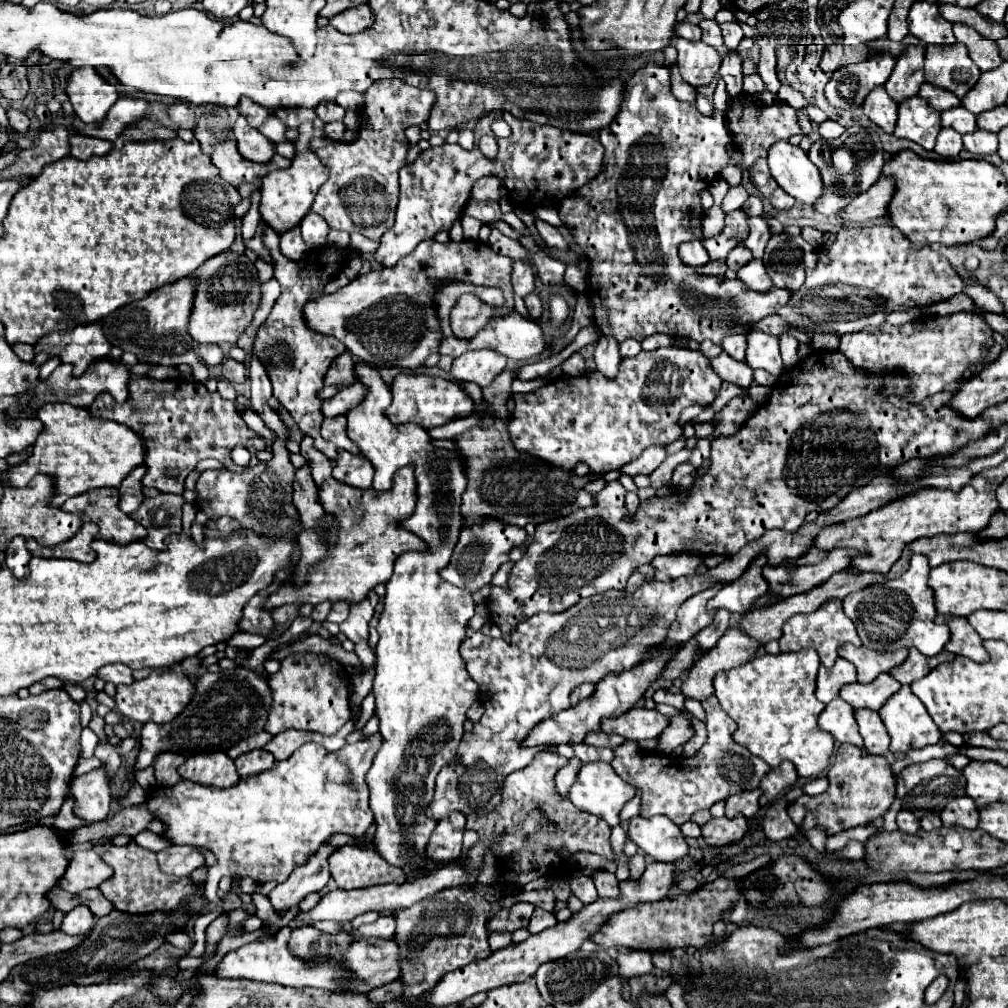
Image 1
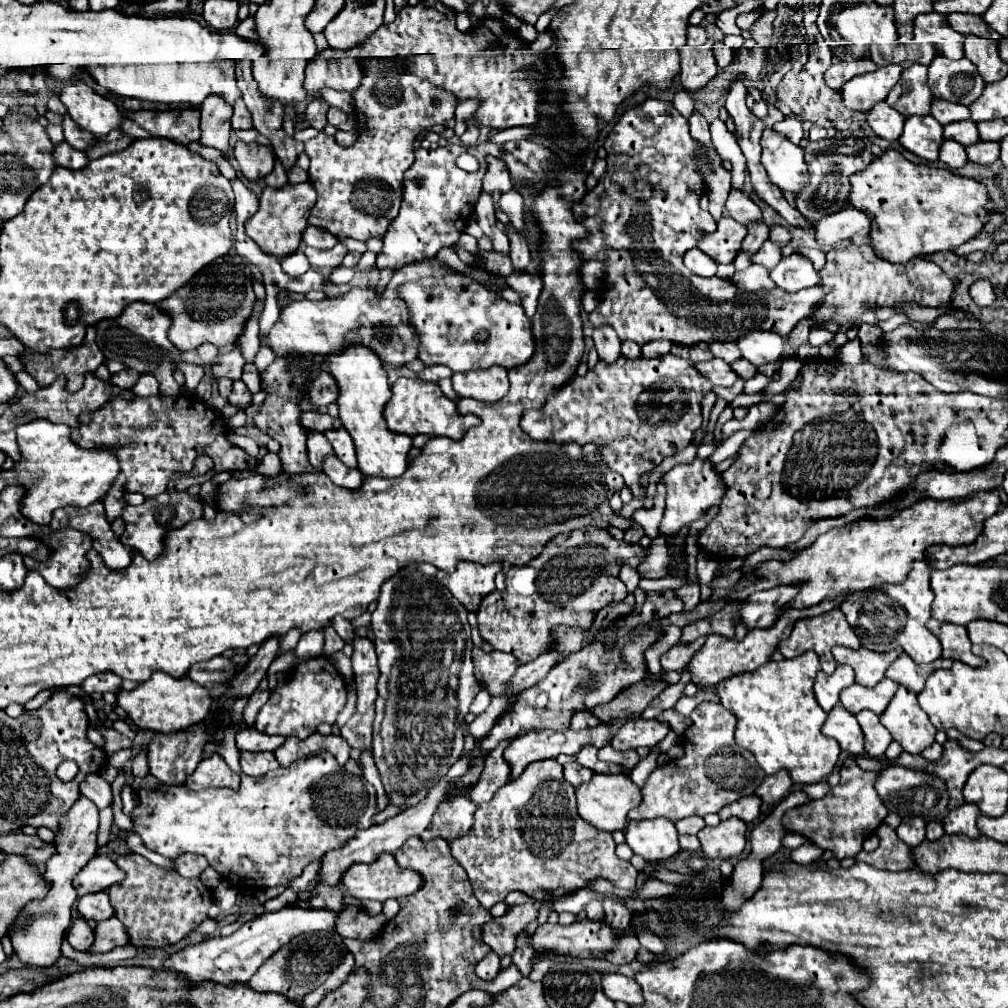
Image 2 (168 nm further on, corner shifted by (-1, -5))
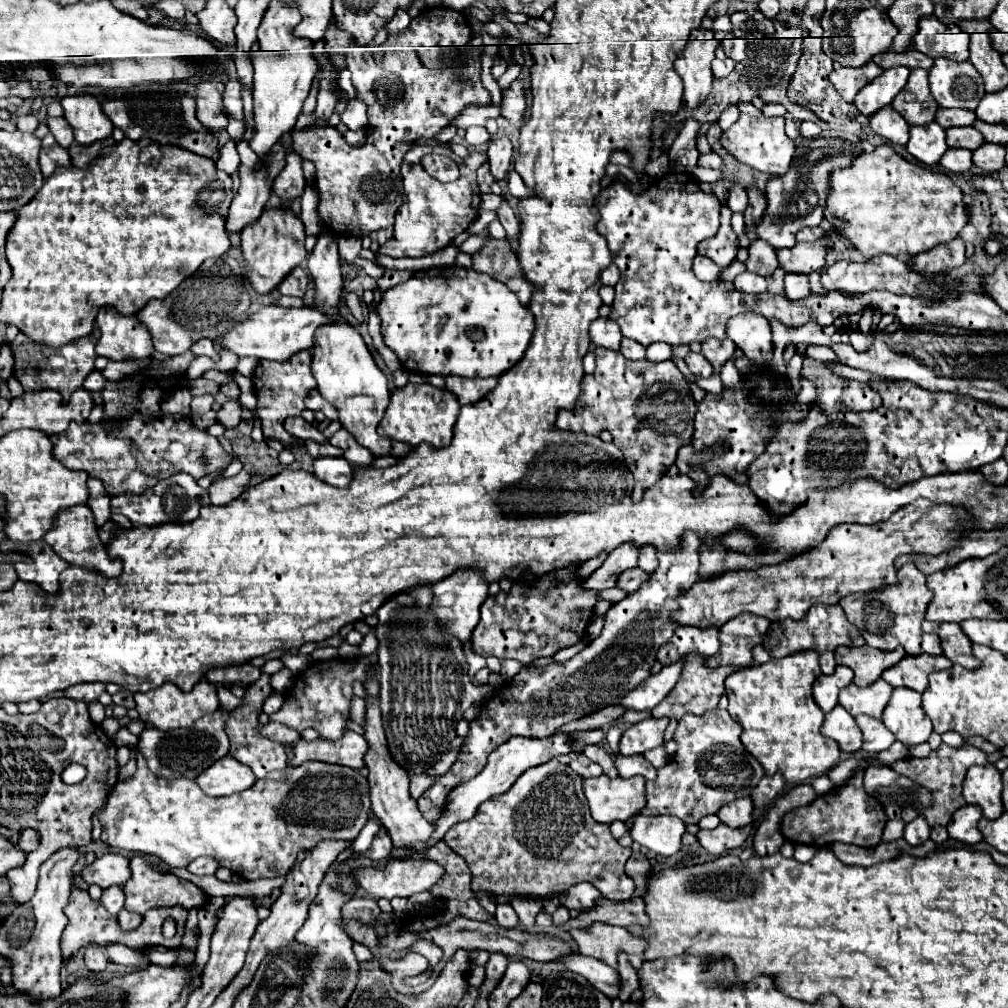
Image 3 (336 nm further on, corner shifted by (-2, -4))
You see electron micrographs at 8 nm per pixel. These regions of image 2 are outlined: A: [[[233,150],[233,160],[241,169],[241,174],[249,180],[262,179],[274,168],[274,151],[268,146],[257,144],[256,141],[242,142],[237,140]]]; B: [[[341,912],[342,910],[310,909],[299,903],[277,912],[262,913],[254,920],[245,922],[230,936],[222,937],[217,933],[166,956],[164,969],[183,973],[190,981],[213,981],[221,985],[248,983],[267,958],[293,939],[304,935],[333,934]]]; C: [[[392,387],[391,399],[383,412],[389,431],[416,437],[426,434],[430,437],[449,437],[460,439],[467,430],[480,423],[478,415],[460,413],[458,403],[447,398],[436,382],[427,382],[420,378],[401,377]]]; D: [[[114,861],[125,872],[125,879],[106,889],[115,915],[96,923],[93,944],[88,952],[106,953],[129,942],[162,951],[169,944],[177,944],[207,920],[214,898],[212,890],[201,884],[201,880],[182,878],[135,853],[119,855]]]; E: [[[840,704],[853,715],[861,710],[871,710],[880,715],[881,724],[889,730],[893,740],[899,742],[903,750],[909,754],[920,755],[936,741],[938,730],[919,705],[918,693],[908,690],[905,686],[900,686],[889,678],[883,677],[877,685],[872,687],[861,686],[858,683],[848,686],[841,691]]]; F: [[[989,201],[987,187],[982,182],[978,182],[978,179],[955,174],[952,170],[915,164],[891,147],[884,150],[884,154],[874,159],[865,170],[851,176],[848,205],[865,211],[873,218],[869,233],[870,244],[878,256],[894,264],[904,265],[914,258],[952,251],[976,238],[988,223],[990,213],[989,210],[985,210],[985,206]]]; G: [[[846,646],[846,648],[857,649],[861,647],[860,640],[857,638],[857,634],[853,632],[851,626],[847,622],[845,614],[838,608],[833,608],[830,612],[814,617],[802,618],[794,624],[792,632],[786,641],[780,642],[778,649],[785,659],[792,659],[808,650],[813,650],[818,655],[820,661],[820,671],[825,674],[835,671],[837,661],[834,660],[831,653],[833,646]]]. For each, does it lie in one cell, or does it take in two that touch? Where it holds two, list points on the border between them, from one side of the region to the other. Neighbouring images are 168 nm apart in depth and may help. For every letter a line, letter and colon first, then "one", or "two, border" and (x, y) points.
A: one
B: one
C: one
D: two, border (114, 916), (121, 922), (130, 941)
E: two, border (899, 685), (891, 700), (880, 715)
F: one
G: one

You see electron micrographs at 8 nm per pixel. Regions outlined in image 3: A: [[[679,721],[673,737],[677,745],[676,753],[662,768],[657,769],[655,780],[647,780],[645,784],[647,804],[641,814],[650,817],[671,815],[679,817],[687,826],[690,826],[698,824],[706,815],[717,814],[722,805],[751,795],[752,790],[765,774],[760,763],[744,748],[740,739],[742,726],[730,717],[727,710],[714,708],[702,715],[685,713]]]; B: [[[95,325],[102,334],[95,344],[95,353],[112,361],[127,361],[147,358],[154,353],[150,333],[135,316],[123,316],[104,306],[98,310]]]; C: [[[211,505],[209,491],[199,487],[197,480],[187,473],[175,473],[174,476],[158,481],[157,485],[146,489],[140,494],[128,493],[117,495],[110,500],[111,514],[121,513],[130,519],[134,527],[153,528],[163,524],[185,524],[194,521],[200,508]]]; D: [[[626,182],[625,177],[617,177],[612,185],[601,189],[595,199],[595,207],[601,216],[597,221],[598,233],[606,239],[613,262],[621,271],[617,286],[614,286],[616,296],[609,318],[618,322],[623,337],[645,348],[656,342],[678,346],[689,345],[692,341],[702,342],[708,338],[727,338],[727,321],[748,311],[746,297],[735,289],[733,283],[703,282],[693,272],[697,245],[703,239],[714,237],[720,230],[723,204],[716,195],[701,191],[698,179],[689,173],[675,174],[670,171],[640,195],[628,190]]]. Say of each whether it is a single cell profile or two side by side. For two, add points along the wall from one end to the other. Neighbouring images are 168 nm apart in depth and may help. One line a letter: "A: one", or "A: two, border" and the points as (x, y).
A: one
B: one
C: one
D: one

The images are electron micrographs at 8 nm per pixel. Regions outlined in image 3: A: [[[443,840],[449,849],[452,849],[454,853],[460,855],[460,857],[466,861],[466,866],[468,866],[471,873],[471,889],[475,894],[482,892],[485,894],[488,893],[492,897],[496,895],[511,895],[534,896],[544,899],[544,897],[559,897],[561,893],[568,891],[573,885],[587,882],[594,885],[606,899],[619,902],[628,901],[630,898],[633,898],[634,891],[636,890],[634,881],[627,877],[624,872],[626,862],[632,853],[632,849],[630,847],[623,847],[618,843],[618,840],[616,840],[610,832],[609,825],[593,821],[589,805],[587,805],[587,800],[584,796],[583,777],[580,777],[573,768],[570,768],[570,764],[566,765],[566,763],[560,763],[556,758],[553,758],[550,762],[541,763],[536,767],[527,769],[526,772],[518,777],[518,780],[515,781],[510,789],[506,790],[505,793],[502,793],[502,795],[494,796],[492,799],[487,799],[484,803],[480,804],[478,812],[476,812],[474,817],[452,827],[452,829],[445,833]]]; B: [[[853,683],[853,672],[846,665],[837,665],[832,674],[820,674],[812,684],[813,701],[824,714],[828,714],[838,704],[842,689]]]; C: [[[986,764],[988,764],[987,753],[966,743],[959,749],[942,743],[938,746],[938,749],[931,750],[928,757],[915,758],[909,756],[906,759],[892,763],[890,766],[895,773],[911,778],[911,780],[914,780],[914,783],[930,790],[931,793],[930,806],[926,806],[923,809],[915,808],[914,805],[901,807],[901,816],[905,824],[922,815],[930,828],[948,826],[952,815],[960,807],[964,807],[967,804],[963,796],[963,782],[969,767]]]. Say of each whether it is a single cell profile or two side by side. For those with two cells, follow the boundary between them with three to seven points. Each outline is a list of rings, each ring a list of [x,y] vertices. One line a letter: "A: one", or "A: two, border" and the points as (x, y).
A: one
B: one
C: one

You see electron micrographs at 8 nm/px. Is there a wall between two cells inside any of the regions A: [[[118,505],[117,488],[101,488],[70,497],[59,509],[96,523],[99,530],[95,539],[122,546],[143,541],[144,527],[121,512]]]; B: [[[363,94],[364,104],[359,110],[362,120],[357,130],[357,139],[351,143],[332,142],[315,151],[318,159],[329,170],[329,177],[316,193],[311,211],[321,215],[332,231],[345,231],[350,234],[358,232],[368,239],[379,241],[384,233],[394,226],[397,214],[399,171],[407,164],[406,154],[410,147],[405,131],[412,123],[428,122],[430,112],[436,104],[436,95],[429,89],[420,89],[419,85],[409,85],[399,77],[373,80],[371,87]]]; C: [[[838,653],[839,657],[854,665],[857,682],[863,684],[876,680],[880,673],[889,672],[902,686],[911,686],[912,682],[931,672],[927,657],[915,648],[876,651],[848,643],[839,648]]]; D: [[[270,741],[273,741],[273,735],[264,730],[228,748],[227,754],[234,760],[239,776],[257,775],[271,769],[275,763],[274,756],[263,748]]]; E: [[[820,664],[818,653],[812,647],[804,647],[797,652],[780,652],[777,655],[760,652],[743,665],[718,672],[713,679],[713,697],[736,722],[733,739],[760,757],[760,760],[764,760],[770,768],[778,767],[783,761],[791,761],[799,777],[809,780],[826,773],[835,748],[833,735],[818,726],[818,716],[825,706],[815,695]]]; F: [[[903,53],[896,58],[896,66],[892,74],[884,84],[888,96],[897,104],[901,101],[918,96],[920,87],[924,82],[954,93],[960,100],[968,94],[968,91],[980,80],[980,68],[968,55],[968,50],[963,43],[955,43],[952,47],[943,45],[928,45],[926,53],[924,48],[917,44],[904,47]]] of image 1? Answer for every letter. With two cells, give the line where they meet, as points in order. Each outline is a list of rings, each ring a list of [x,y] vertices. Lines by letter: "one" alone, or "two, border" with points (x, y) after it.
A: one
B: one
C: two, border (907, 649), (907, 655), (903, 661), (894, 666), (889, 672)
D: two, border (262, 748), (252, 748), (243, 752), (234, 760)
E: one
F: two, border (925, 53), (923, 63), (925, 81)

